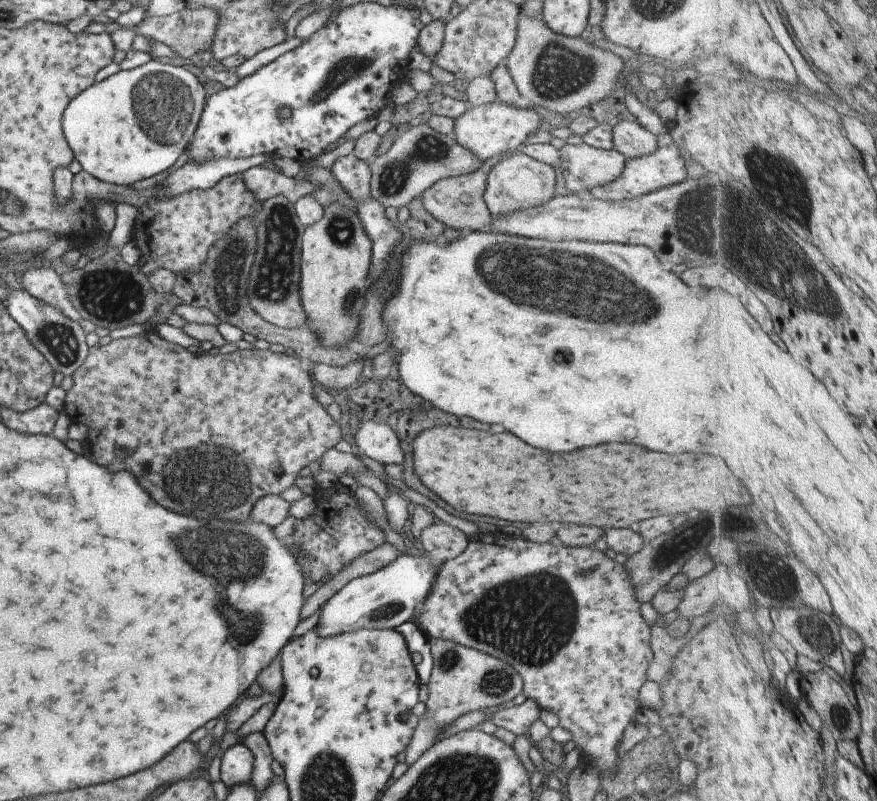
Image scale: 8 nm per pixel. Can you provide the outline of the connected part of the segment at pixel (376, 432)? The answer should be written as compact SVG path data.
M375 421L360 422L362 424L354 435L360 453L383 466L403 462L403 450L391 428Z

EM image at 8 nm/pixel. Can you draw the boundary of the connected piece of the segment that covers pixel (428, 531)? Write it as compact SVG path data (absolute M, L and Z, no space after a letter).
M440 520L424 528L418 539L425 554L435 563L455 558L469 541L460 530Z

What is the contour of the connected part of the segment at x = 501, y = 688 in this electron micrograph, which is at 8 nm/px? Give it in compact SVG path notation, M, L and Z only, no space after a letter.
M445 639L429 640L433 659L431 675L426 684L426 713L418 717L409 744L404 748L404 763L409 766L436 740L436 734L458 716L471 711L509 702L522 690L522 678L506 662L484 652Z

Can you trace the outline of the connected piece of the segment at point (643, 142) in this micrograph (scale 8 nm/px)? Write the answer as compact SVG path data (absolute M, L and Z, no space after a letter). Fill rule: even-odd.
M623 118L612 126L612 148L625 158L648 155L656 147L656 136L645 130L636 120Z

